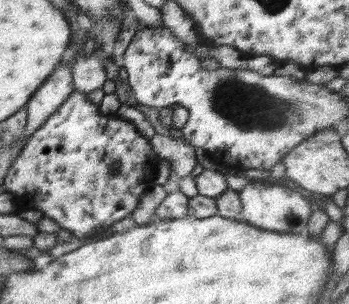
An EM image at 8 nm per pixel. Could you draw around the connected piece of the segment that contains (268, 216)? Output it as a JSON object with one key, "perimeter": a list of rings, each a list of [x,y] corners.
{"perimeter":[[[253,181],[238,192],[240,197],[240,216],[237,221],[247,222],[250,225],[270,231],[282,233],[300,233],[306,230],[306,223],[314,209],[309,201],[300,193],[285,188],[284,185]]]}

